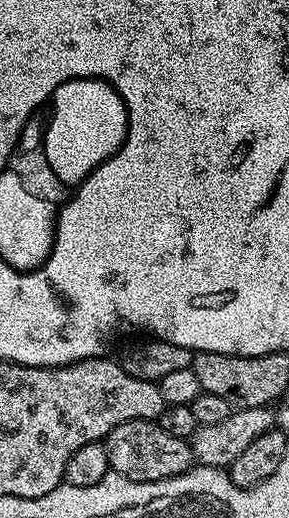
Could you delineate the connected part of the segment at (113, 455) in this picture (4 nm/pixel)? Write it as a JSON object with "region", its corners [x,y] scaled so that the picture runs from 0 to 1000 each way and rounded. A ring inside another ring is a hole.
{"region":[[[439,811],[412,819],[356,849],[377,905],[412,919],[439,919],[457,931],[533,931],[567,923],[602,923],[633,911],[664,907],[664,859],[619,842],[592,842],[592,834],[564,834],[540,813]]]}

